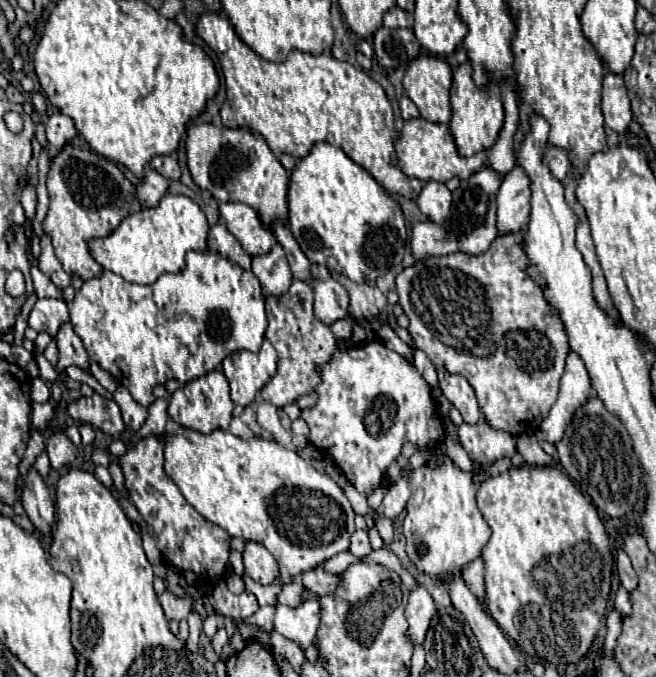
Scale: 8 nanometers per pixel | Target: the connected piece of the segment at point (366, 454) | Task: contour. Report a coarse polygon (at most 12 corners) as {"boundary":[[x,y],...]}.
{"boundary":[[379,341],[319,365],[309,439],[363,495],[443,435],[431,387]]}

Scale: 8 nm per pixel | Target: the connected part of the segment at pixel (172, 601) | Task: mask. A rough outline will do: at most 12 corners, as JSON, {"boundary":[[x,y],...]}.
{"boundary":[[159,595],[167,619],[181,621],[193,611],[193,597]]}

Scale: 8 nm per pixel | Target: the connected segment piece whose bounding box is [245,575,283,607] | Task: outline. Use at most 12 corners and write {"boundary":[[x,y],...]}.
{"boundary":[[245,575],[245,587],[259,605],[277,605],[283,584],[259,585]]}

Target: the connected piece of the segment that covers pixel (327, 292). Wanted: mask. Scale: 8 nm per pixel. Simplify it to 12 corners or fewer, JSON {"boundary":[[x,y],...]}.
{"boundary":[[333,277],[315,279],[315,315],[331,325],[349,315],[349,297]]}

